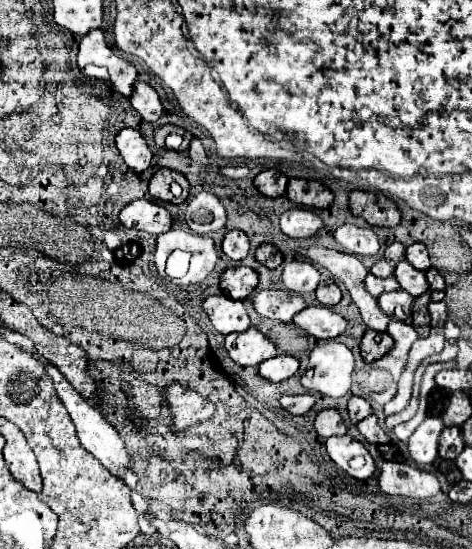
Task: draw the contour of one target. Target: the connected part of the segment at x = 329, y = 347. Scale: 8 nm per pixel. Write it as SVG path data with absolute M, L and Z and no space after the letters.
M330 341L312 349L310 367L314 369L314 375L302 377L302 385L306 389L336 399L350 391L354 355L344 343Z

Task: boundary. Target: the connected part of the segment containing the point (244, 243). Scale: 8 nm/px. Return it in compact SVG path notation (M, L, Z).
M228 231L224 237L224 243L222 243L222 249L232 261L242 261L248 255L250 241L248 241L246 233L242 233L242 231Z

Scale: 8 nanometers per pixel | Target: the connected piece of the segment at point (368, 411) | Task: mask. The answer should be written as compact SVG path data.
M350 397L350 401L348 401L348 413L350 413L350 419L354 423L360 423L368 415L372 415L374 411L372 411L372 405L366 399L362 399L362 397Z

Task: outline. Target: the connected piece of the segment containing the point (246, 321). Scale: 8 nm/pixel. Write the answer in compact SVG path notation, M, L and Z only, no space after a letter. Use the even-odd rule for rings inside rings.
M218 293L218 295L210 295L202 307L208 313L214 329L222 335L230 335L236 331L244 333L250 327L250 317L242 301L234 301Z

